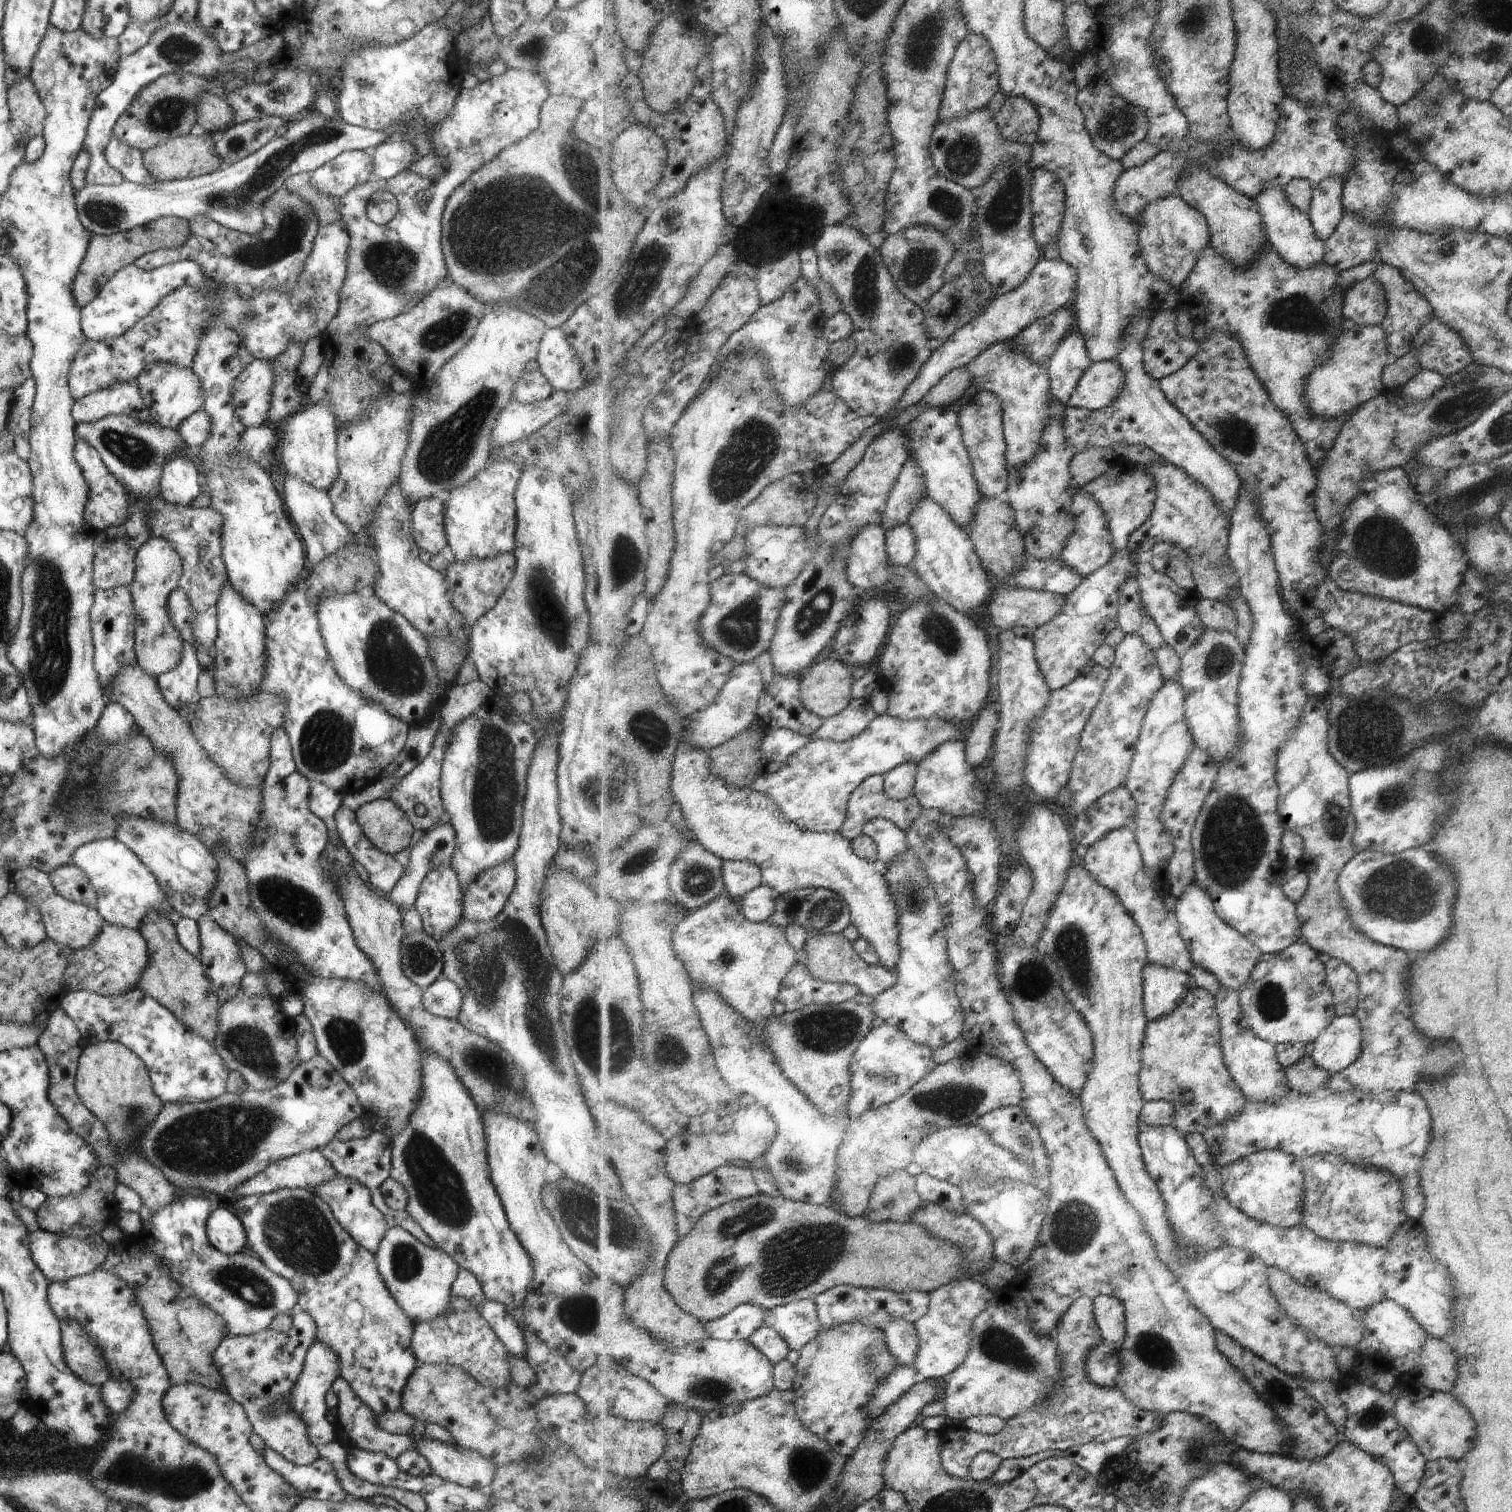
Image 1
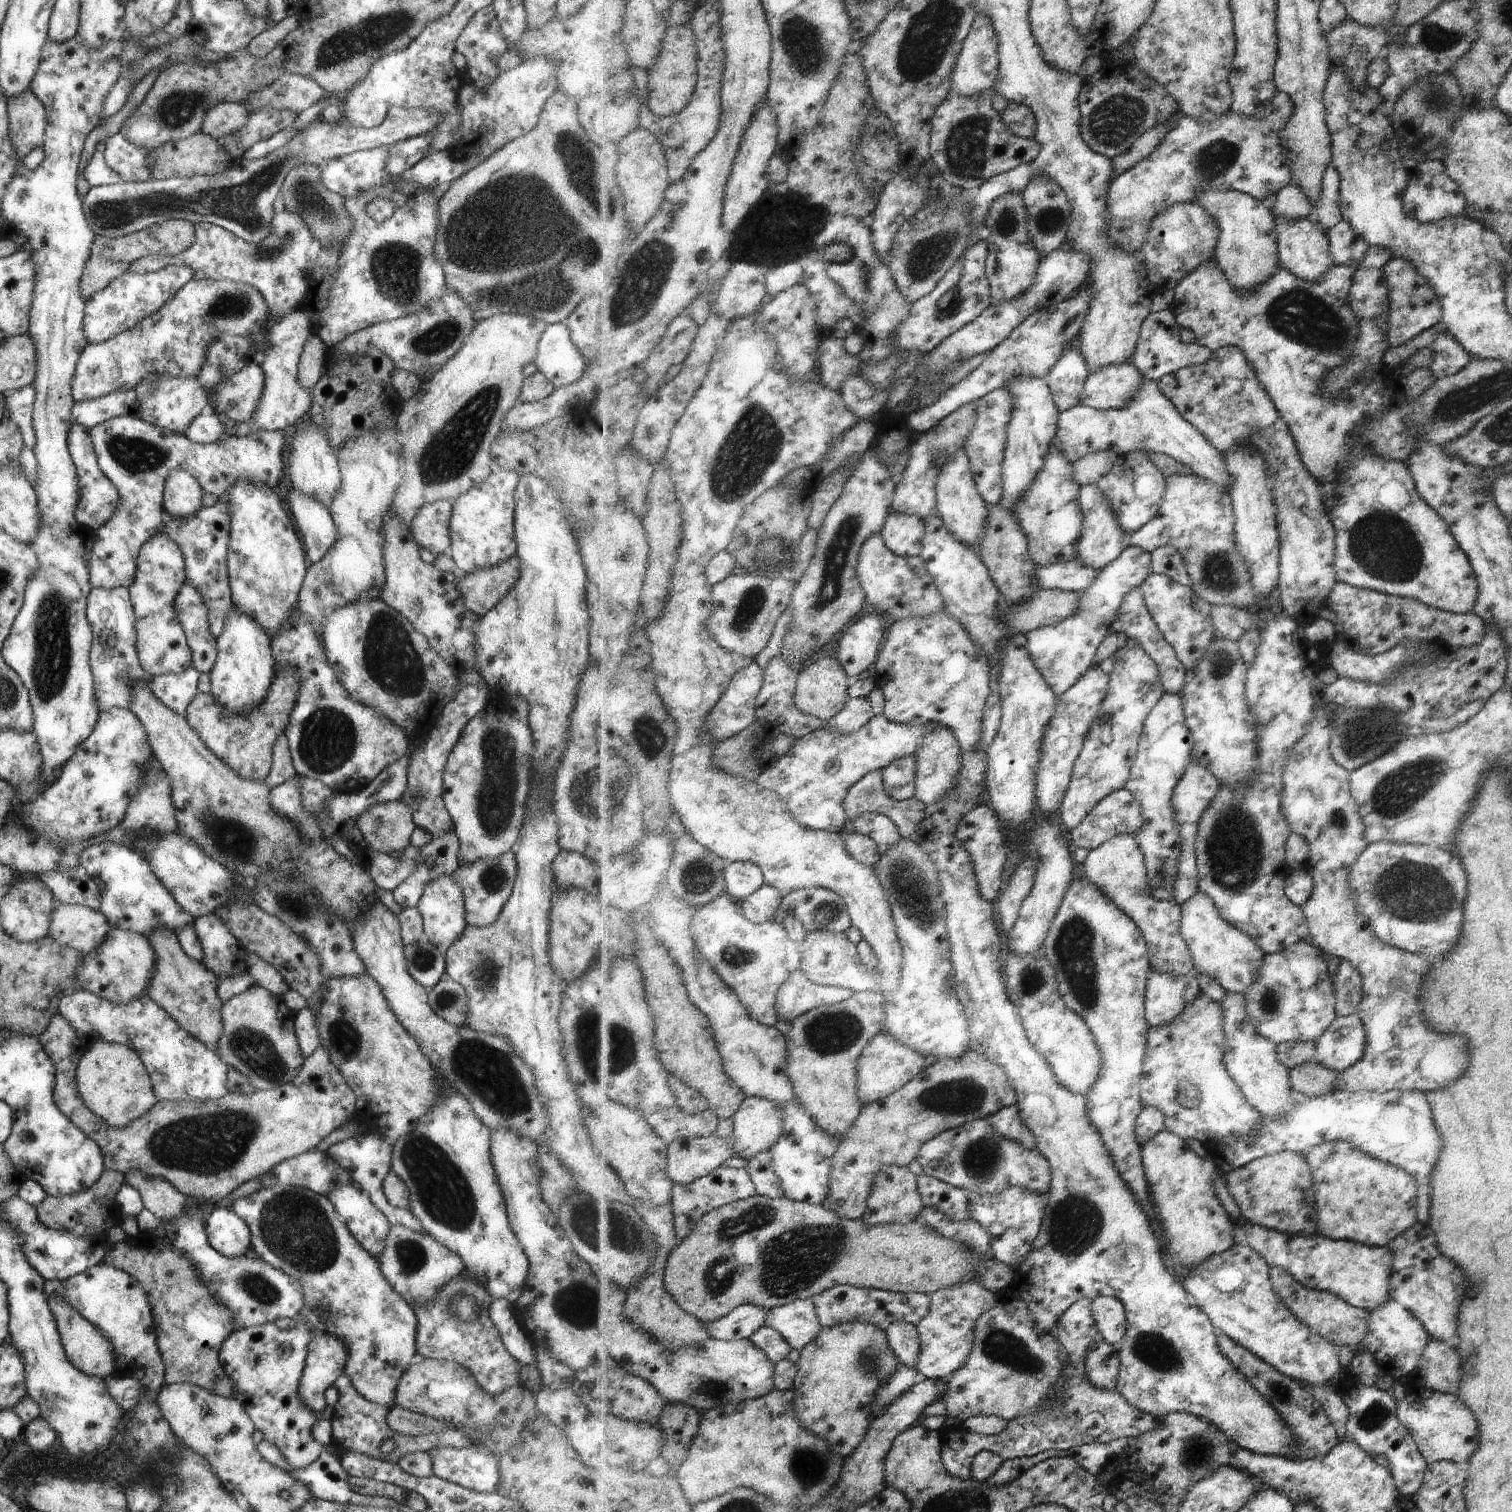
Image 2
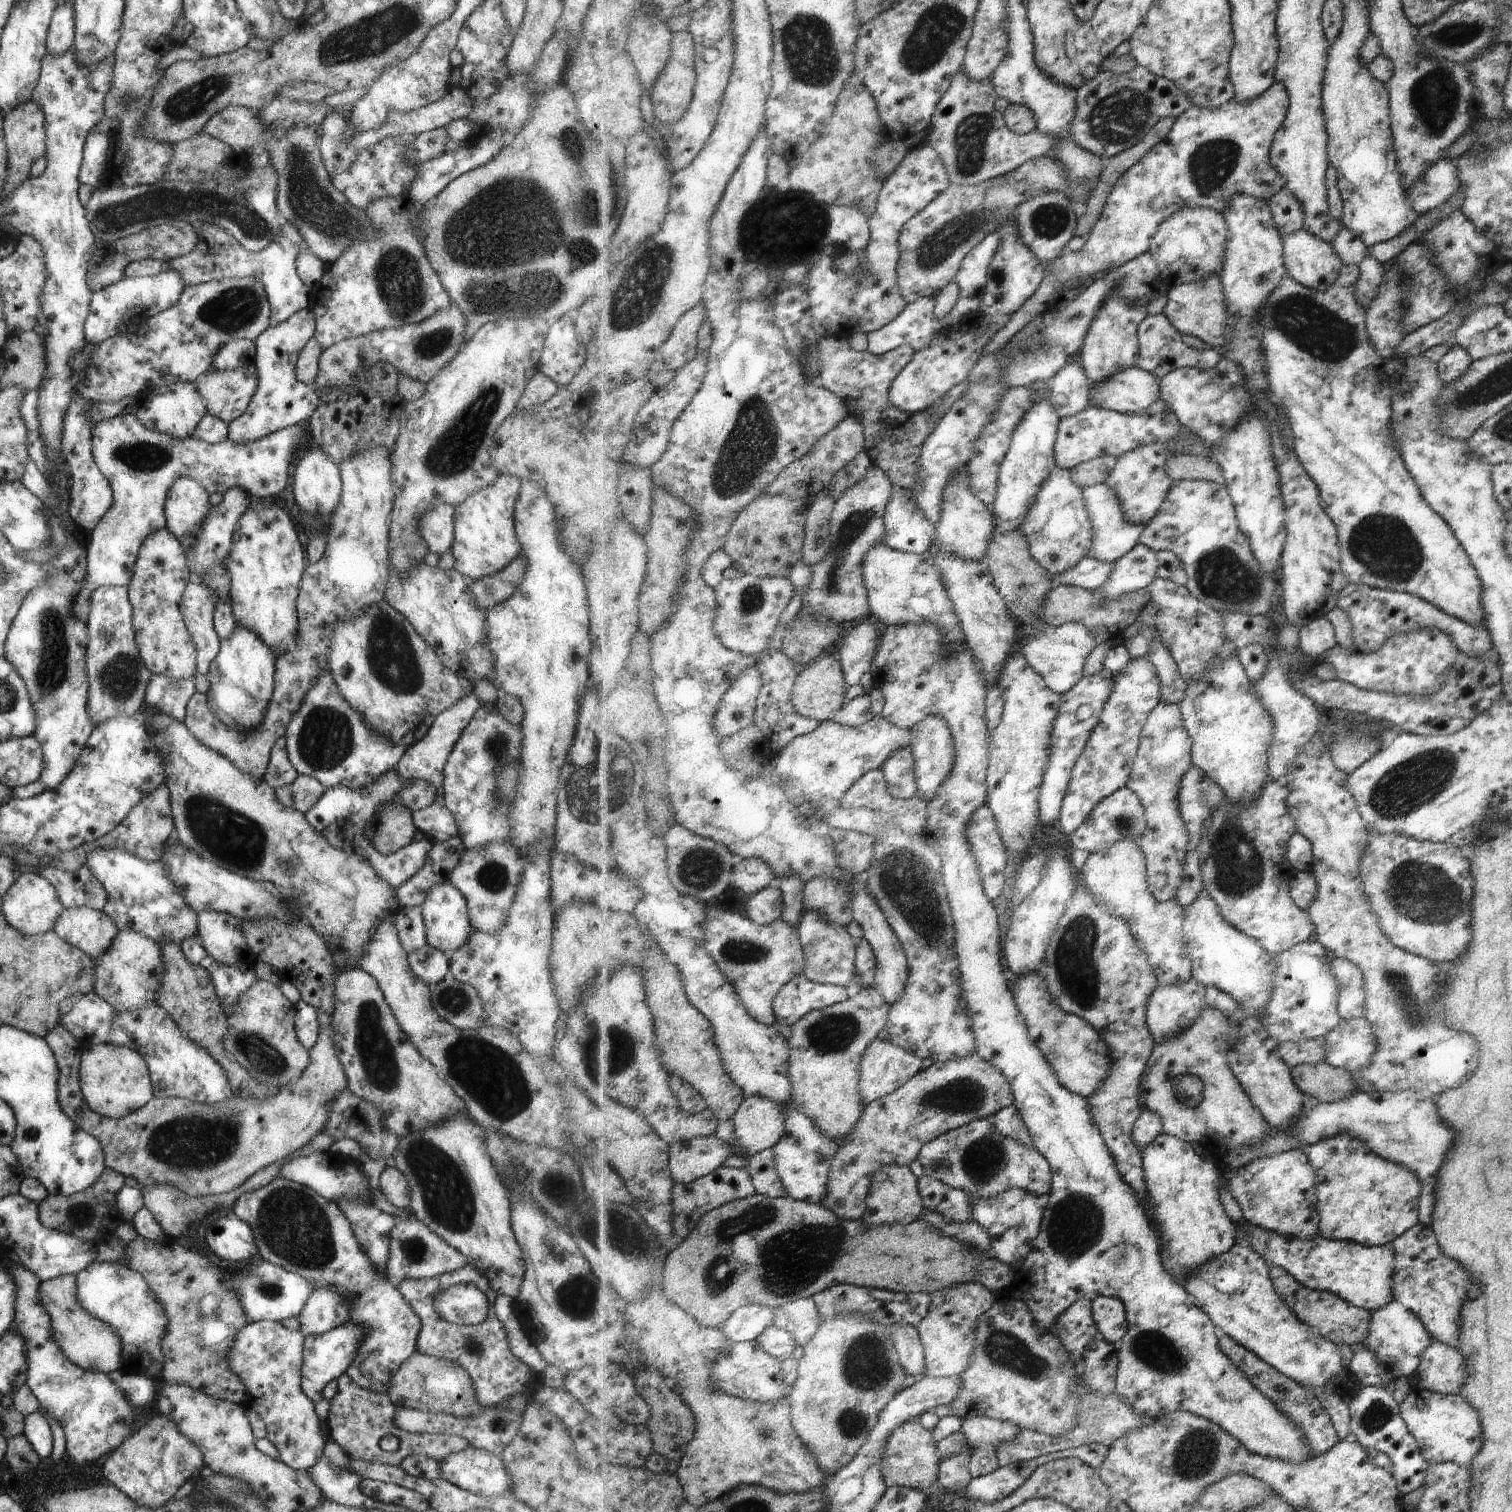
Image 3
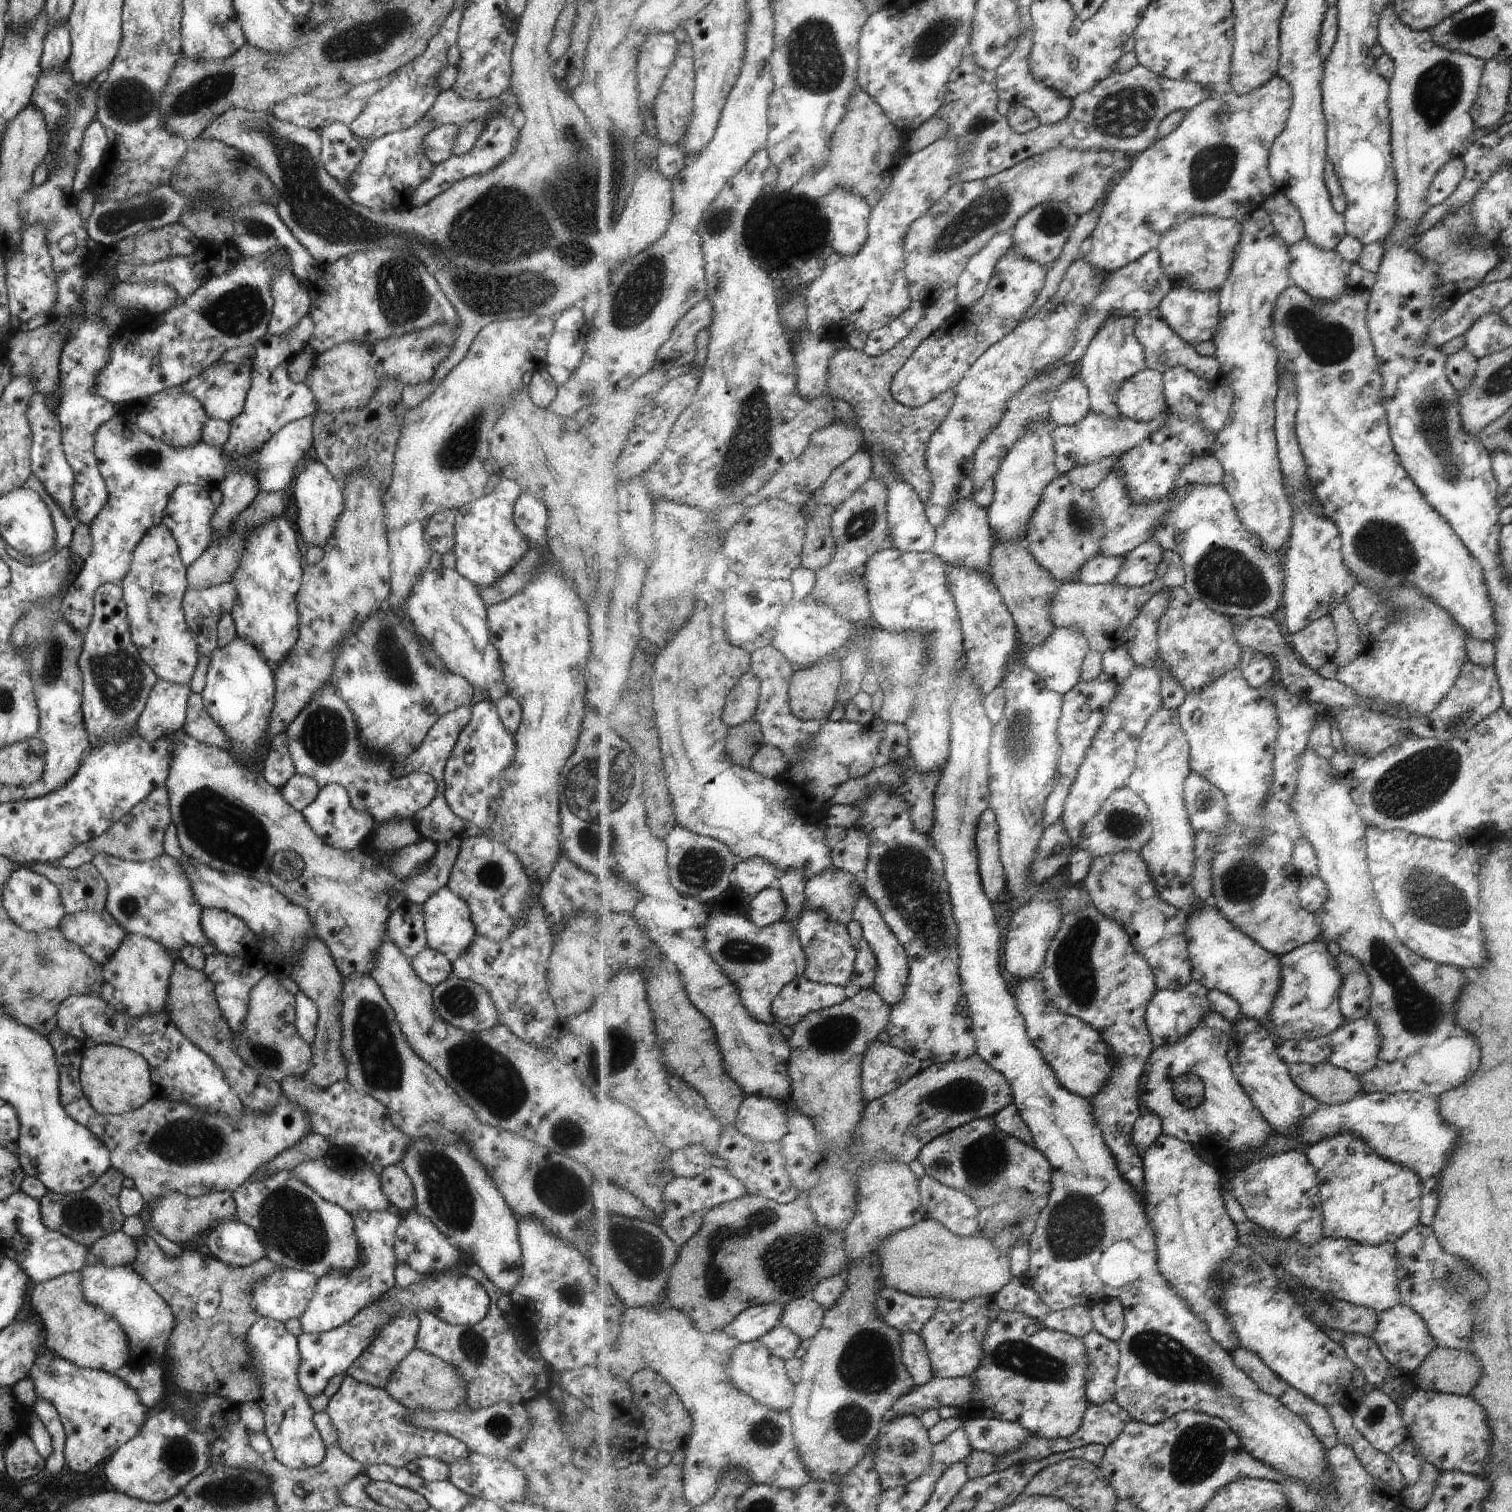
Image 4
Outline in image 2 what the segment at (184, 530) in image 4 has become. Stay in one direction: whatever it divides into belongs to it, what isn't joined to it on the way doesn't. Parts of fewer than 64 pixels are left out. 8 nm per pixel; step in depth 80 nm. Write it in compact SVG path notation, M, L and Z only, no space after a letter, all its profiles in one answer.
M185 470L169 472L163 482L162 509L173 518L193 515L201 506L203 491L198 481Z

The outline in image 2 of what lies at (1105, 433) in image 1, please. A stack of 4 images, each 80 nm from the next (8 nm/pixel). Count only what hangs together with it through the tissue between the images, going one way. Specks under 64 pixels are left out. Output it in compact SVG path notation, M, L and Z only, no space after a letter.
M1144 376L1141 382L1141 391L1131 404L1127 404L1127 408L1099 410L1079 404L1060 412L1056 440L1061 452L1065 452L1071 462L1102 451L1116 453L1119 457L1139 450L1162 453L1189 466L1191 475L1205 478L1229 493L1233 488L1233 476L1225 465L1224 454L1179 413L1177 406L1161 391L1157 381Z

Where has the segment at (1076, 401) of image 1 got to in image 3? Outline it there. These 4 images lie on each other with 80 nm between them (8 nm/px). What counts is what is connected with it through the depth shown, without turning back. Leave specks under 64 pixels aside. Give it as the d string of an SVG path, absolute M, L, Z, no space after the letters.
M1139 367L1121 370L1099 388L1091 387L1092 406L1122 414L1143 414L1159 400L1161 379Z

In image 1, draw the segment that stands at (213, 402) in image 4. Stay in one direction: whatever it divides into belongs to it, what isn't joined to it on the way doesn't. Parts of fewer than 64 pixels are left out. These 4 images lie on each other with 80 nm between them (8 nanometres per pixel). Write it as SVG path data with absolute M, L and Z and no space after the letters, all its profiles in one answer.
M254 359L238 376L229 401L235 418L246 428L257 427L267 418L271 406L271 386L275 370L271 360Z

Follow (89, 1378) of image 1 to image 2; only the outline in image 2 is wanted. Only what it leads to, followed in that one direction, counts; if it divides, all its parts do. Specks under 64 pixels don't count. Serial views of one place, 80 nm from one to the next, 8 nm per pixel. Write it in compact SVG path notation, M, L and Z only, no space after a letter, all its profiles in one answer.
M54 1279L43 1282L43 1290L47 1294L47 1304L49 1304L49 1310L55 1318L57 1332L59 1332L59 1339L67 1362L85 1376L105 1379L108 1375L113 1374L113 1348L111 1348L111 1344L101 1336L101 1332L97 1328L93 1328L85 1321L85 1318L81 1318L77 1312L73 1311L69 1304L65 1304L65 1300L61 1300L57 1296L55 1290L59 1288L61 1288L61 1281Z

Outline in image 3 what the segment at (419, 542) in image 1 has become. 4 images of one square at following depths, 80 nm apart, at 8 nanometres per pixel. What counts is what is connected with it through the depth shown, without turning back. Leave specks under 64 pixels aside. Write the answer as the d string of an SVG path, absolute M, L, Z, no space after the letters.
M441 502L417 520L417 532L427 552L439 556L450 551L453 543L453 514L454 507Z

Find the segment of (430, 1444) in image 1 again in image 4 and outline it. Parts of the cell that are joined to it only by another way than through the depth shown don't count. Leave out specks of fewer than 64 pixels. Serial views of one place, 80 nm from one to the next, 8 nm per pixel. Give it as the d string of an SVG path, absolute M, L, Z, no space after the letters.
M468 1453L465 1458L459 1458L455 1462L447 1465L447 1481L453 1484L461 1492L469 1494L471 1497L481 1498L481 1500L495 1502L524 1502L523 1492L525 1479L523 1472L515 1468L509 1461L497 1458L489 1458L478 1453Z

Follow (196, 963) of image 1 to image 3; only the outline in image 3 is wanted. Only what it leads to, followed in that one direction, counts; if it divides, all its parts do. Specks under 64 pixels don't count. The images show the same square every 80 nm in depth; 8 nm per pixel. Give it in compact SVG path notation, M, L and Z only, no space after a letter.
M167 940L157 944L163 960L163 972L159 978L159 988L155 990L155 1000L157 1004L169 1017L177 1024L179 1031L185 1038L193 1040L197 1046L205 1048L219 1066L225 1070L226 1080L228 1081L231 1092L241 1098L265 1098L269 1094L275 1094L278 1088L255 1082L237 1062L229 1056L229 1052L223 1050L221 1038L227 1031L226 1016L223 1008L215 995L214 985L211 982L208 970L201 968L197 964L191 964L181 953L181 948L175 942Z

